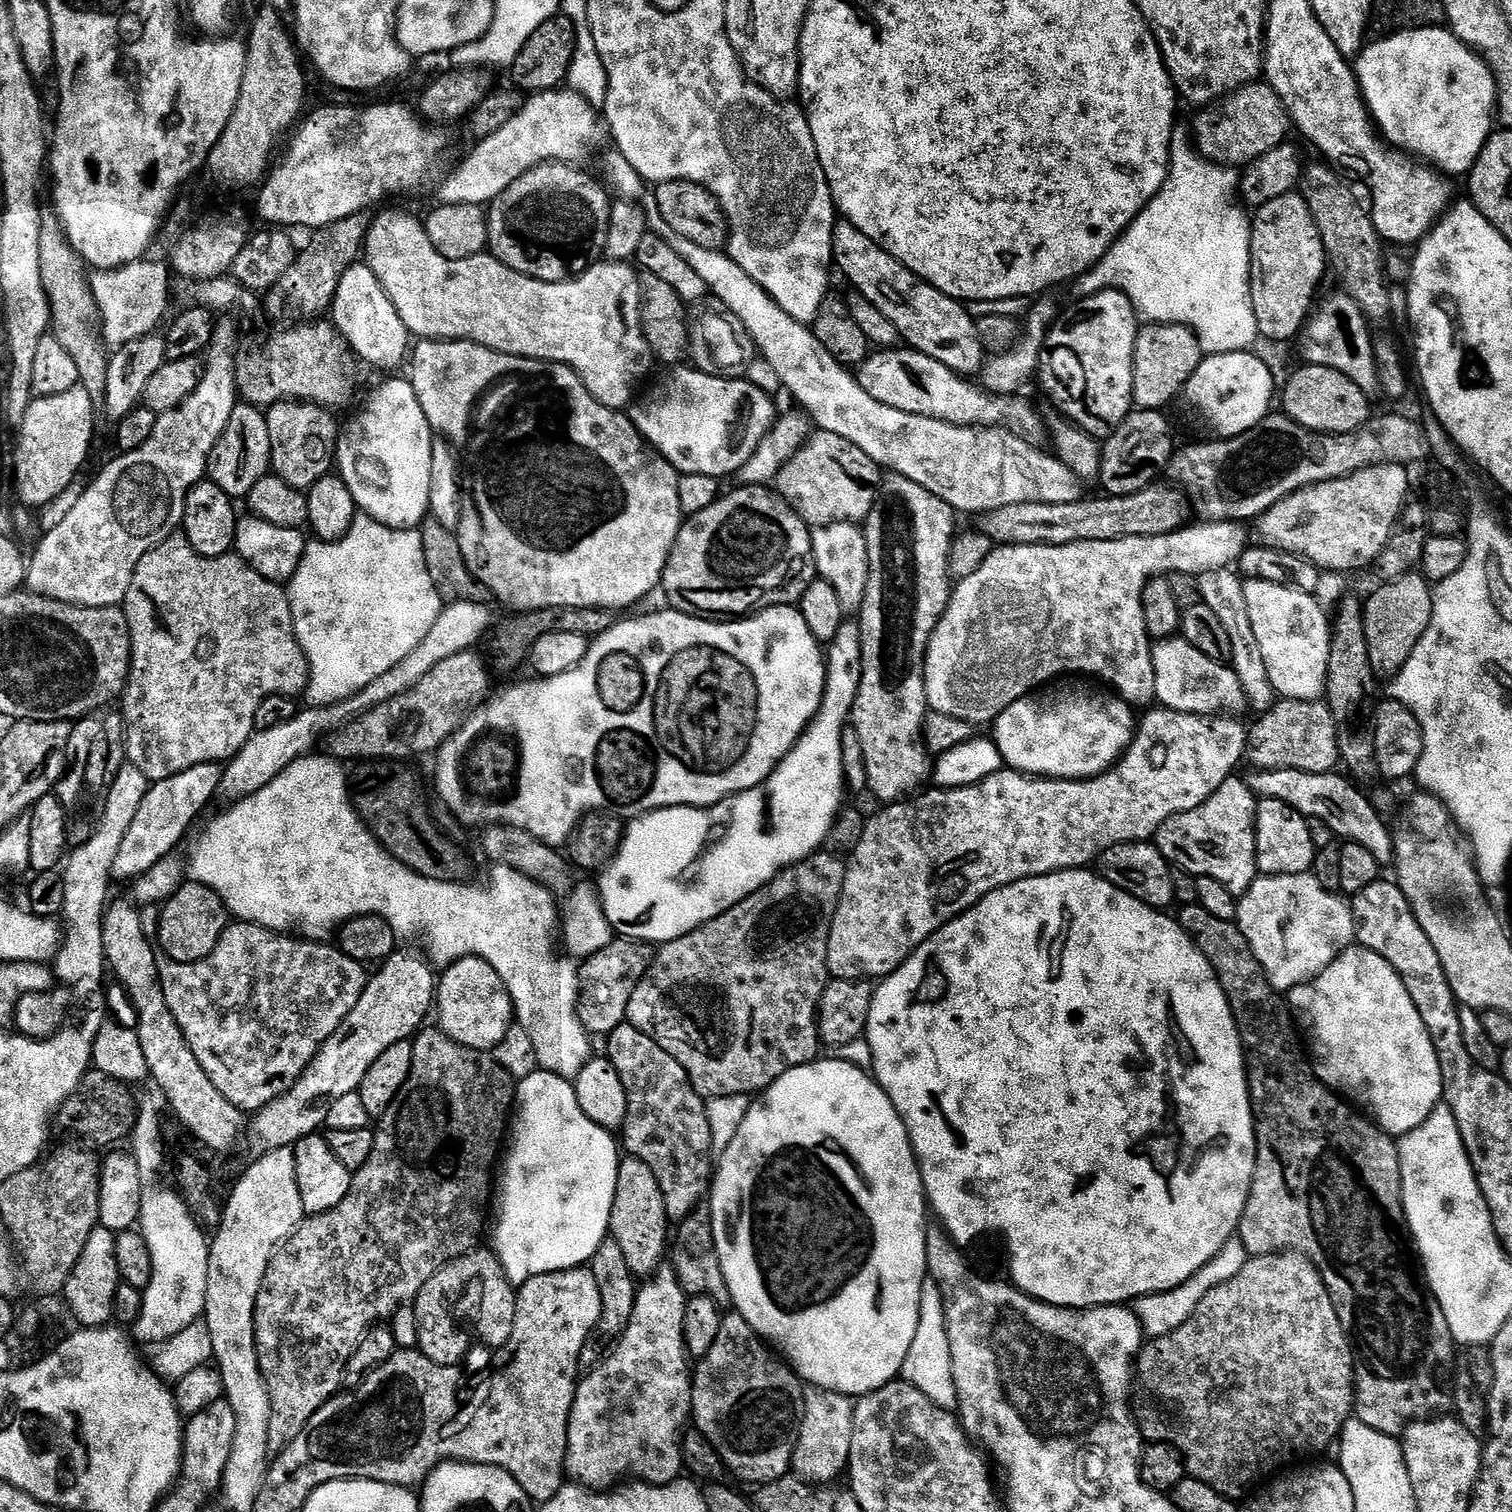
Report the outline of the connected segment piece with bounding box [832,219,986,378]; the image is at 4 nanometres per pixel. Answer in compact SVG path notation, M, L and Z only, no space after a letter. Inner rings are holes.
M841 219L832 235L832 250L835 267L849 280L851 287L859 291L872 303L898 331L915 351L930 358L940 356L938 362L957 372L964 368L964 378L975 377L972 368L983 373L986 353L978 338L977 317L967 312L961 301L942 294L942 290L926 282L916 272L911 272L901 260L894 258L880 244L873 242L862 230L855 228L849 220Z

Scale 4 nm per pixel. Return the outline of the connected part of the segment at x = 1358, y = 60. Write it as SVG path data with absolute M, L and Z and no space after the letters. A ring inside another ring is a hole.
M1416 32L1416 36L1399 36L1369 43L1355 57L1354 71L1360 81L1360 95L1368 105L1369 117L1393 149L1419 158L1448 174L1467 173L1471 169L1489 139L1488 115L1492 112L1492 103L1498 100L1497 81L1483 55L1477 54L1458 38L1444 36L1444 32Z

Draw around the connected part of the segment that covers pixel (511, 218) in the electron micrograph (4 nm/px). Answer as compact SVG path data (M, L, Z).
M542 163L522 174L502 190L492 203L487 205L488 241L490 252L503 257L504 236L528 244L533 254L560 251L576 270L586 264L584 256L591 252L605 251L607 242L610 199L600 184L583 176L568 163Z

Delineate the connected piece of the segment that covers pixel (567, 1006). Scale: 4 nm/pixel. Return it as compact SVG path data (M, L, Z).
M309 754L301 756L299 761L290 766L286 766L286 770L282 770L282 774L278 774L278 778L268 783L260 791L256 791L253 795L245 796L244 799L235 801L221 816L216 816L204 828L204 833L196 840L196 845L192 848L192 853L188 856L188 868L186 864L186 872L188 872L193 881L202 886L210 886L210 890L214 890L222 898L222 902L228 907L229 913L237 921L247 922L249 924L259 924L261 928L269 930L288 930L291 924L304 924L303 935L309 940L324 942L329 939L328 935L335 933L340 925L347 924L349 920L355 916L380 916L394 930L394 934L401 941L412 940L416 935L424 936L428 932L428 952L426 956L433 965L447 966L456 960L461 960L467 956L481 956L490 966L494 966L494 970L498 974L498 978L502 978L502 982L506 986L506 990L512 999L512 1007L514 1009L514 1020L529 1032L530 1038L533 1040L534 1054L537 1056L539 1067L545 1072L553 1072L558 1074L564 1080L572 1080L580 1073L583 1068L588 1065L588 1061L593 1059L592 1052L593 1037L584 1028L583 1022L579 1018L579 1010L577 1008L580 1002L580 977L577 969L571 968L568 964L556 960L556 956L552 953L552 931L558 928L558 904L552 901L552 896L547 892L545 885L539 880L532 880L528 876L524 876L520 872L515 872L513 868L507 868L501 864L495 865L492 872L492 885L489 888L475 888L472 882L457 882L451 884L445 880L435 880L434 878L426 878L419 876L414 870L410 870L402 862L398 862L392 857L379 842L363 820L356 812L356 806L353 797L348 797L348 780L344 777L345 765L339 759L333 758L331 755L316 756L317 754Z

